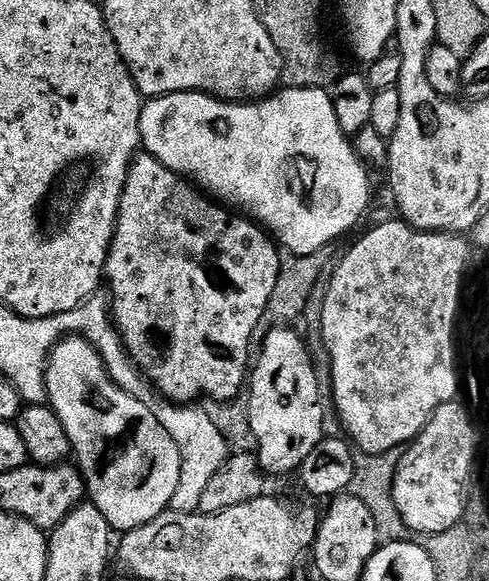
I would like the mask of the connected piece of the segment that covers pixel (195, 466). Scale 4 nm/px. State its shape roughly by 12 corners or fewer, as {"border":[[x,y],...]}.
{"border":[[151,384],[133,393],[179,450],[181,481],[170,510],[198,512],[229,446],[202,406],[155,403]]}

